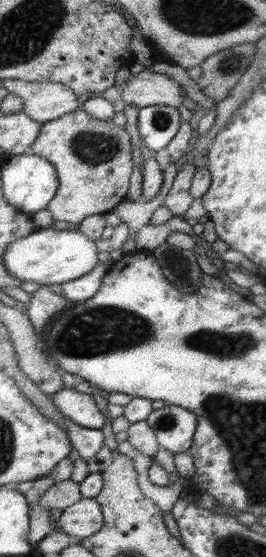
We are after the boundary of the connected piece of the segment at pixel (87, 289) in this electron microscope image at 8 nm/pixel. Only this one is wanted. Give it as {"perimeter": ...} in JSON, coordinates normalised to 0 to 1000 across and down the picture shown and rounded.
{"perimeter":[[[368,469],[335,490],[320,490],[320,494],[289,501],[222,510],[233,522],[229,530],[271,548],[350,533],[350,528],[372,521],[387,496],[410,483],[414,476]]]}

